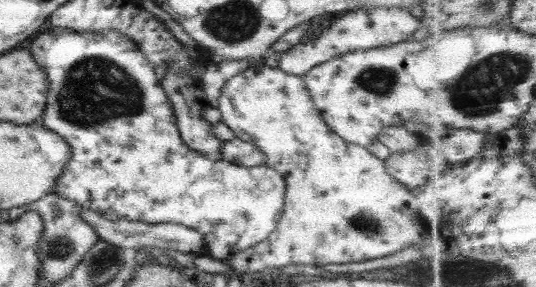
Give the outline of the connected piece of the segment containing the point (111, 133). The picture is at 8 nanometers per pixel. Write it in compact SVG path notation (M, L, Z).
M48 26L47 29L43 30L41 33L35 37L33 40L33 45L29 48L31 49L31 56L35 58L35 62L45 70L45 77L47 77L47 80L49 80L49 90L47 93L46 98L46 105L44 109L44 113L42 114L42 124L45 126L45 128L54 131L57 133L57 135L65 138L67 140L67 143L69 143L71 152L73 152L73 155L71 155L71 158L69 161L67 161L67 165L65 165L65 171L61 173L61 177L57 177L57 183L53 185L53 192L57 194L57 197L63 197L67 198L69 200L73 200L74 202L77 202L77 205L81 208L90 209L93 211L97 211L99 213L107 212L111 214L117 214L119 218L127 219L129 221L139 221L139 222L145 222L145 223L153 223L153 224L160 224L160 223L174 223L174 224L181 224L185 225L187 227L190 227L191 229L195 229L198 233L201 233L203 237L205 237L205 244L207 244L208 251L207 255L211 256L212 258L226 261L230 255L233 255L237 252L243 251L245 249L249 249L250 247L253 247L256 243L259 243L259 241L263 241L264 239L267 239L269 235L275 231L278 221L280 220L280 217L282 216L282 209L285 203L285 191L287 184L285 183L285 178L281 176L279 172L275 168L270 168L269 166L263 164L263 165L257 165L255 167L245 167L240 165L235 165L231 162L227 162L225 160L207 160L204 159L199 152L189 148L187 144L183 143L183 138L181 138L181 134L179 133L179 128L177 127L177 120L175 119L175 116L173 116L173 121L165 121L165 119L157 119L155 117L155 111L157 111L157 97L166 97L165 91L162 89L161 85L161 75L160 72L147 61L147 57L145 57L145 53L141 53L141 49L137 49L137 45L129 39L129 37L125 35L121 35L119 31L113 31L113 29L109 29L109 31L105 32L99 32L99 33L75 33L75 32L69 32L68 29L61 29L54 26Z

